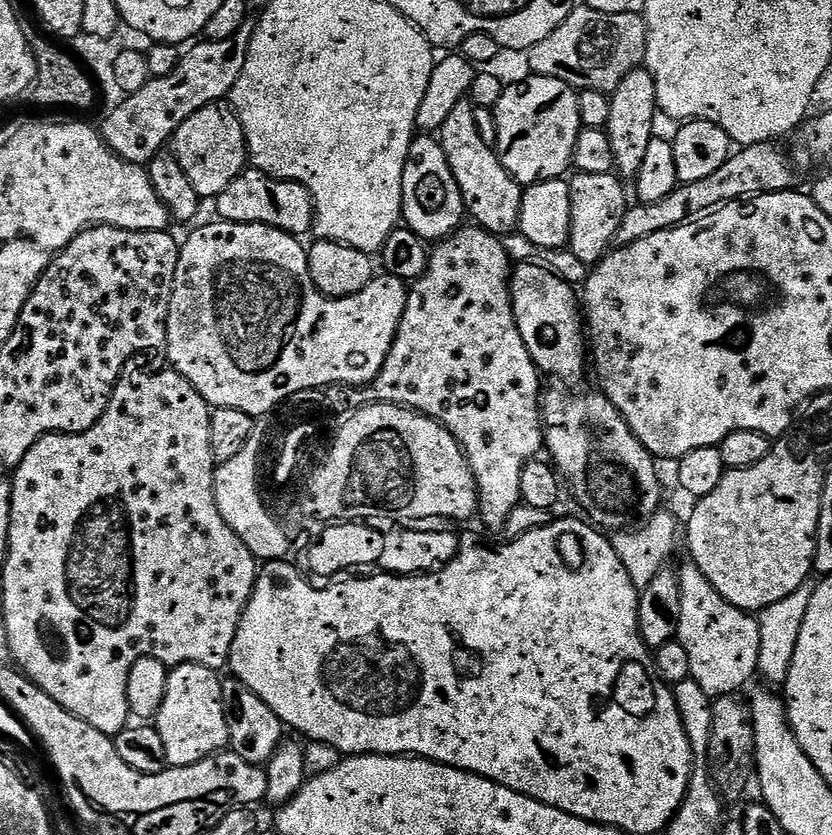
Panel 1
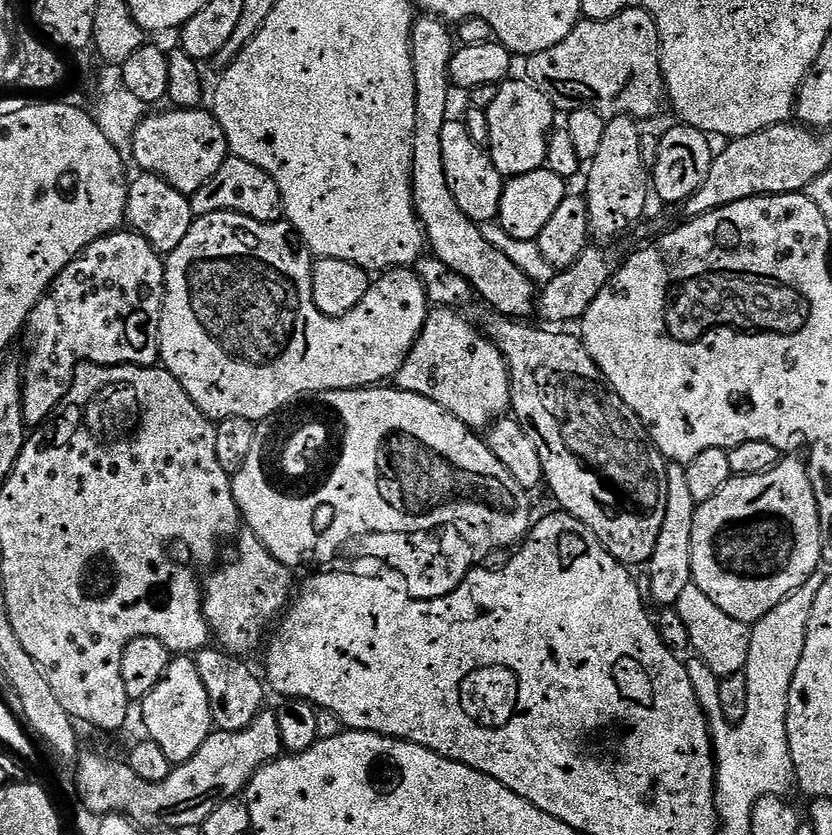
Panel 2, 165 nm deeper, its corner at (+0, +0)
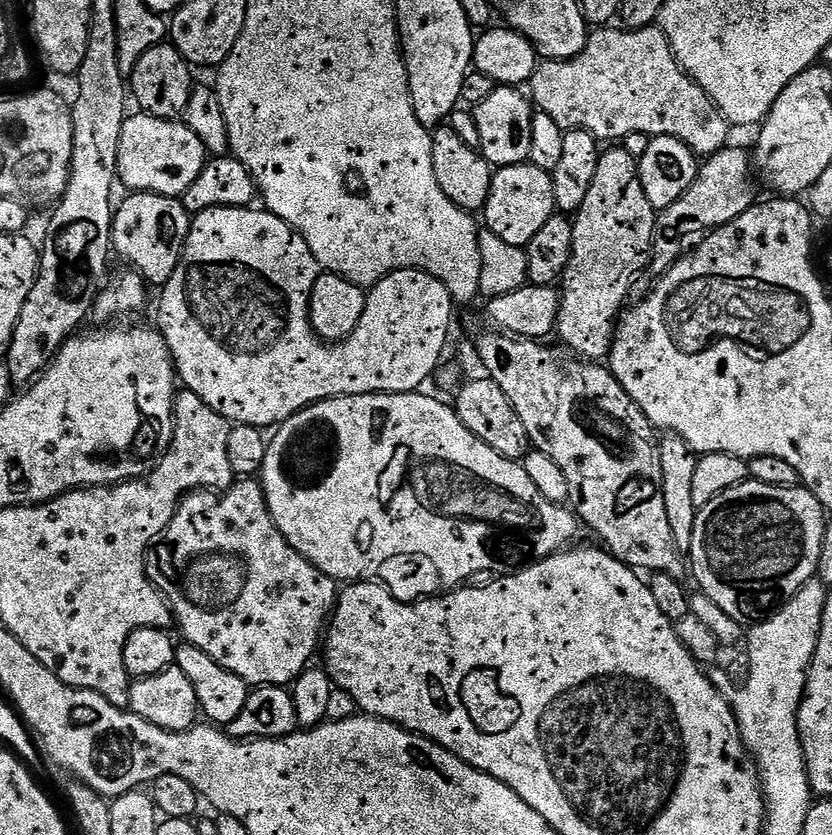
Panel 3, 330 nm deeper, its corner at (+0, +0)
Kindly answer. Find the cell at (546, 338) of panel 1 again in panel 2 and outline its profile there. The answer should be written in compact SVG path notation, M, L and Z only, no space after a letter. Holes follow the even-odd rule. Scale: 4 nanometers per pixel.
M427 14L421 15L412 26L412 61L414 62L414 138L412 139L412 201L416 207L416 217L424 228L427 247L431 255L437 256L450 270L454 270L462 278L466 278L469 289L476 292L489 304L492 312L501 312L503 316L528 318L538 308L538 288L532 283L498 246L490 246L486 238L482 238L479 224L475 224L466 214L462 214L458 202L454 202L454 194L450 194L450 186L446 186L446 170L442 167L442 126L449 120L448 95L454 92L450 74L450 62L454 51L454 36L445 21Z

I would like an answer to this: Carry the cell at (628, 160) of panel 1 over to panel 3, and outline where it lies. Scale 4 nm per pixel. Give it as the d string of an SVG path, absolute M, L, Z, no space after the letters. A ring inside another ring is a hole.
M612 146L601 151L598 171L586 194L586 202L574 214L574 246L570 262L562 277L560 313L556 319L555 335L569 348L569 353L588 362L600 362L611 353L612 338L616 335L617 323L625 311L624 299L643 268L647 269L652 254L652 235L655 230L657 209L650 206L646 190L642 190L640 165L622 146Z

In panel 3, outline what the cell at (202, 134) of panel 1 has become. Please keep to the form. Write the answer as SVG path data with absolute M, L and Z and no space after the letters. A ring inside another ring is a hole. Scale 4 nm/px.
M147 114L129 115L122 126L122 142L118 142L116 174L129 193L153 192L163 196L183 197L194 178L202 174L210 157L198 134L179 119L167 120Z

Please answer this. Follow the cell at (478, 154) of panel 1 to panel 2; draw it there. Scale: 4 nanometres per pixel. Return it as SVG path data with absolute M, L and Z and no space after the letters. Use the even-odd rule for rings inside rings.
M449 118L442 126L442 167L446 170L446 186L454 194L462 214L475 224L491 224L499 217L506 177L494 166L489 149L472 137L472 132L456 118Z

